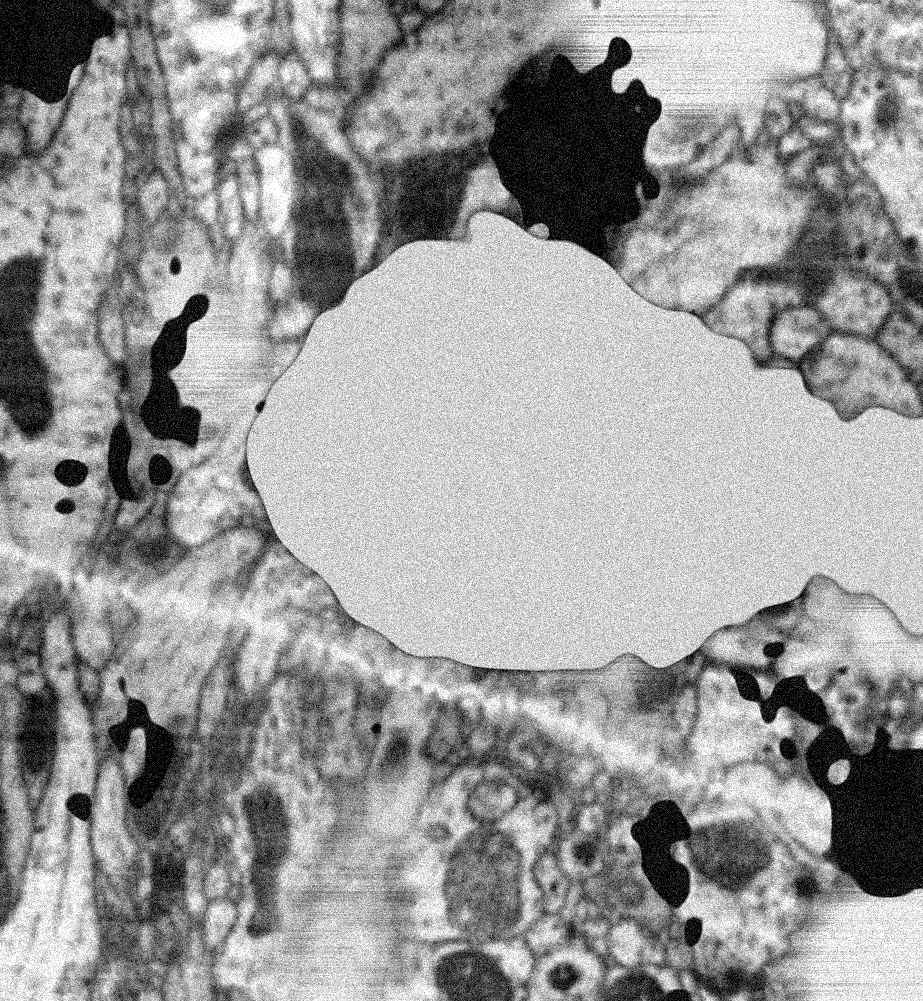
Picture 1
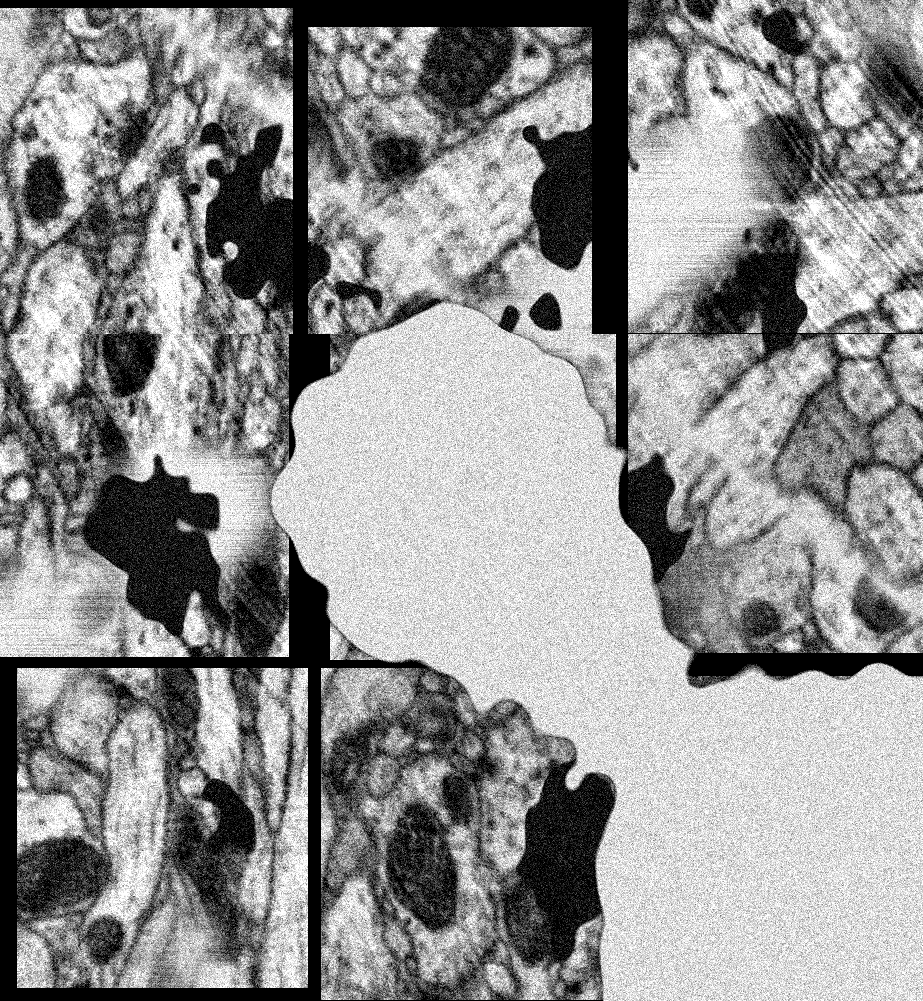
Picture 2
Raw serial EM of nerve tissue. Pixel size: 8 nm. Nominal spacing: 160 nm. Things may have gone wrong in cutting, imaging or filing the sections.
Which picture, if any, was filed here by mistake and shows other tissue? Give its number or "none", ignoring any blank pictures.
none

